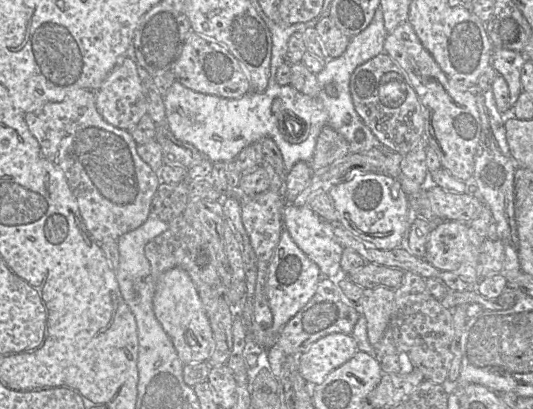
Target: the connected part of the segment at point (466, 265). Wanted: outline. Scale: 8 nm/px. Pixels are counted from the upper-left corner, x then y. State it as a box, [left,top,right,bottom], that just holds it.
[424,221,479,285]

